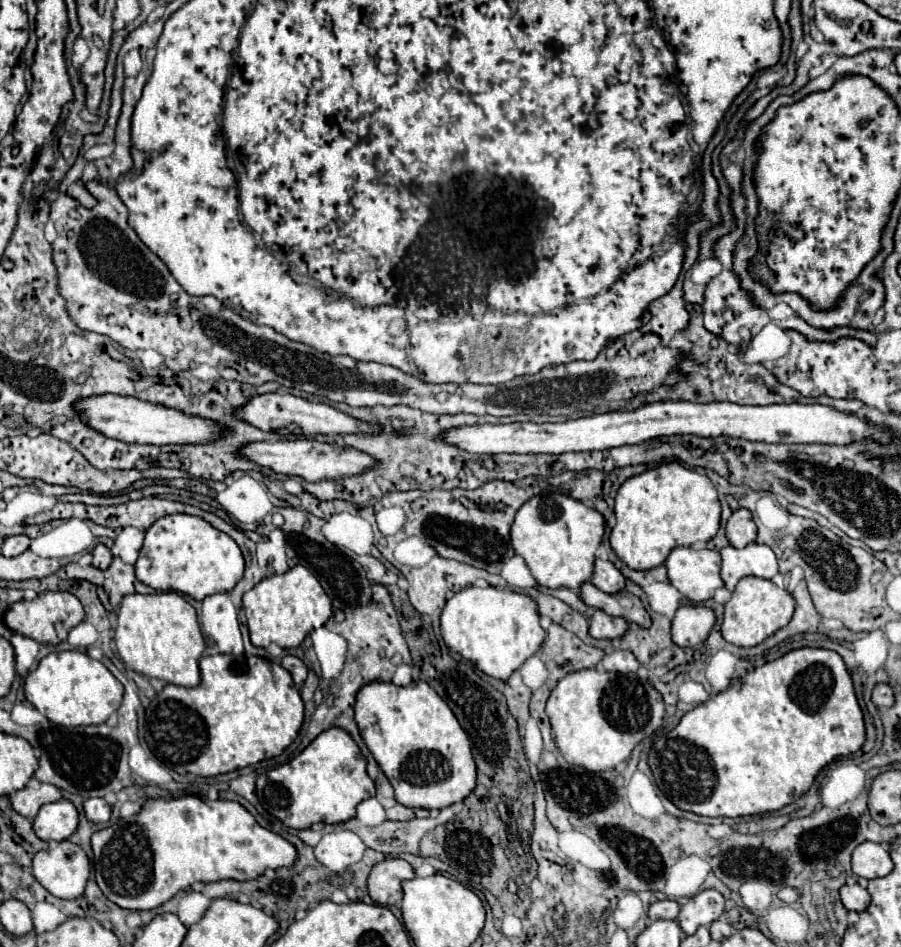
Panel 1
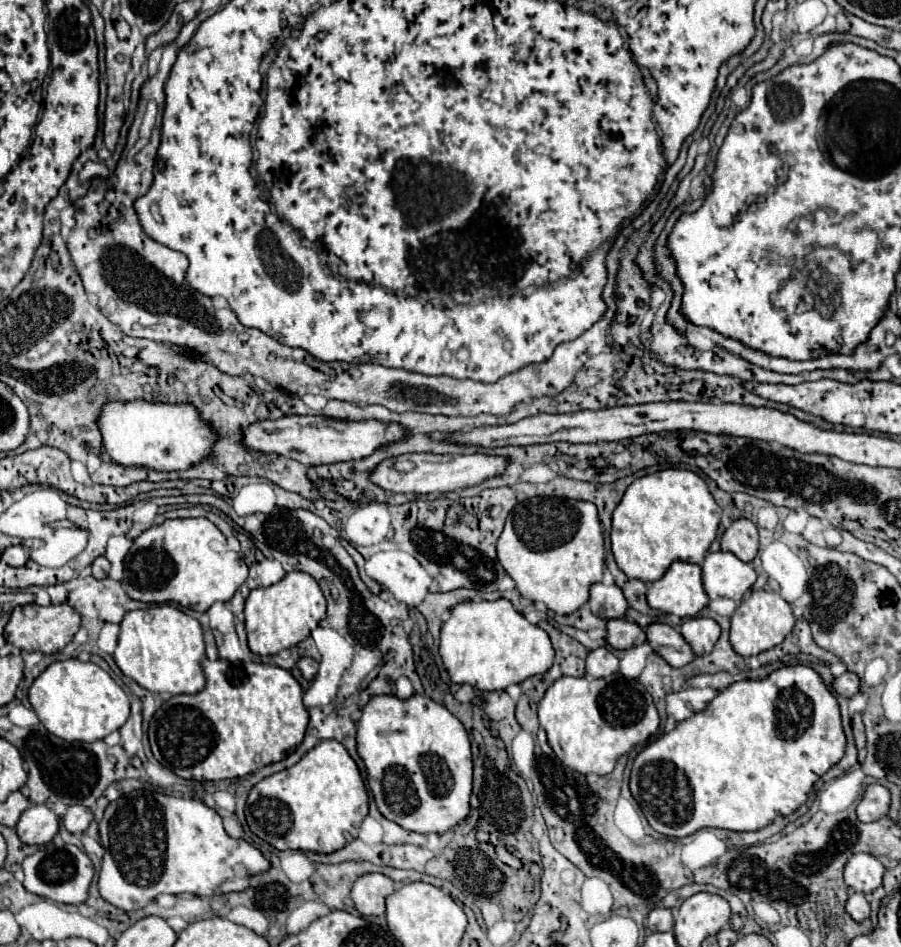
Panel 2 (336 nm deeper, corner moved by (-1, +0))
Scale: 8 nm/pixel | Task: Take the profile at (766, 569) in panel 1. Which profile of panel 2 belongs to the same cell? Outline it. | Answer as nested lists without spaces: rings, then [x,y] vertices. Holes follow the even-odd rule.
[[[709,553],[701,565],[703,587],[709,599],[727,597],[727,599],[743,599],[745,593],[755,583],[757,575],[753,567],[733,553]]]

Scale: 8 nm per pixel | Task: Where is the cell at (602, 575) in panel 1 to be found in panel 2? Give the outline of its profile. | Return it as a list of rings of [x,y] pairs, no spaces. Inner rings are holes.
[[[597,583],[591,587],[589,607],[593,615],[609,621],[609,619],[623,619],[629,605],[627,605],[623,591],[617,585]]]

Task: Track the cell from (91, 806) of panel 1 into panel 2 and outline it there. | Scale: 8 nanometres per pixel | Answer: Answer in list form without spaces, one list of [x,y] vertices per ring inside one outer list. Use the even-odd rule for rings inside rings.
[[[73,805],[73,807],[67,807],[67,813],[63,815],[63,827],[73,835],[81,835],[89,827],[91,819],[93,819],[93,813],[87,807]]]

